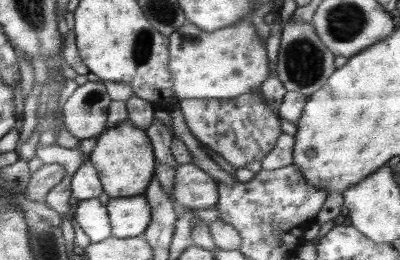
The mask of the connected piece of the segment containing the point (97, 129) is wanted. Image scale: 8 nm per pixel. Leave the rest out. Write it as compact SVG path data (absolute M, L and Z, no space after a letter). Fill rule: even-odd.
M103 81L79 85L63 105L64 126L80 140L99 136L107 129L111 102Z

